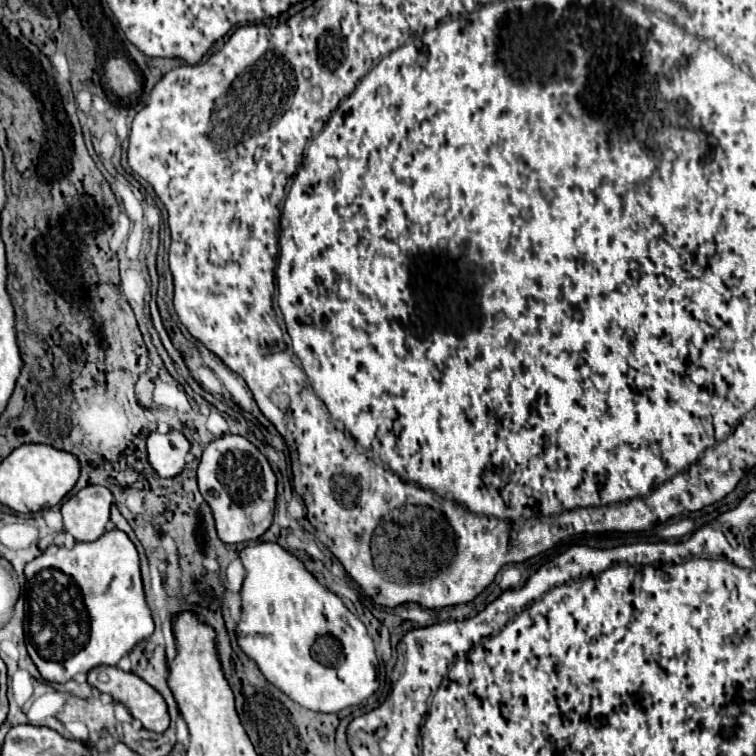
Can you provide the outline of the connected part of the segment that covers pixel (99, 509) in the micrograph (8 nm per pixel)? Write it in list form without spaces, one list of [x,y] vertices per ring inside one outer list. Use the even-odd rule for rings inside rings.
[[[86,485],[62,505],[64,531],[76,541],[96,541],[106,531],[112,503],[108,487]]]

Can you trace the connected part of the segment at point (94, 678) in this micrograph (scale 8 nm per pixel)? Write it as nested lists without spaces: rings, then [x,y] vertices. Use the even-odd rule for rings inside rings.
[[[100,665],[100,667],[94,667],[92,671],[88,671],[88,683],[94,685],[96,689],[100,689],[100,693],[112,695],[114,701],[124,703],[128,707],[130,715],[134,719],[140,719],[146,729],[156,731],[156,733],[164,733],[170,727],[170,715],[168,715],[168,705],[166,705],[164,697],[152,685],[148,685],[144,679],[140,679],[136,673],[132,673],[132,671],[126,673],[118,667]]]

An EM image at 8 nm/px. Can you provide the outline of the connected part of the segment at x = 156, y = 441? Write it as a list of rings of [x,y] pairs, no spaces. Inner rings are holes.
[[[152,431],[148,435],[148,461],[160,477],[174,477],[184,469],[190,441],[180,431]]]

